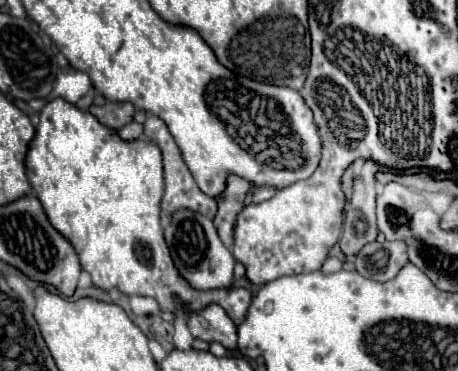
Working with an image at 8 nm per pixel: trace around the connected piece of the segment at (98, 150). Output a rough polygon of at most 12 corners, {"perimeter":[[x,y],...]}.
{"perimeter":[[56,97],[24,163],[96,287],[176,311],[162,153]]}

